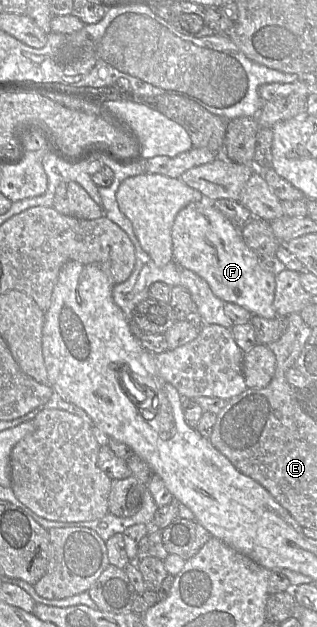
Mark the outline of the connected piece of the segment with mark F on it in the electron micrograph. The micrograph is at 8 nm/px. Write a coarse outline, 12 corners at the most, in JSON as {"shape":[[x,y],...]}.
{"shape":[[203,198],[181,209],[174,261],[218,298],[277,316],[275,275]]}

